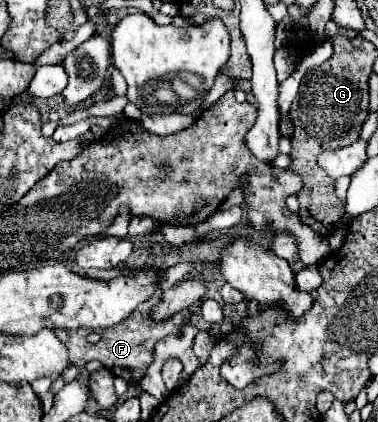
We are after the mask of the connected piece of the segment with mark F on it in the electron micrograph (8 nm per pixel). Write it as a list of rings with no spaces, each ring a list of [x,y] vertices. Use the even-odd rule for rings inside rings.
[[[155,290],[155,294],[149,298],[149,302],[143,302],[143,306],[139,306],[139,310],[133,310],[131,318],[125,318],[123,322],[119,322],[119,326],[111,326],[111,330],[99,330],[101,340],[97,344],[89,344],[83,338],[83,330],[69,330],[67,350],[69,350],[71,362],[75,366],[77,364],[85,366],[89,360],[99,360],[115,376],[121,376],[127,382],[139,382],[145,376],[149,364],[153,362],[155,342],[159,342],[167,334],[179,332],[181,324],[189,320],[189,310],[181,310],[179,314],[173,314],[171,318],[167,318],[167,322],[151,322],[151,306],[159,304],[159,296],[161,296],[161,290]]]

